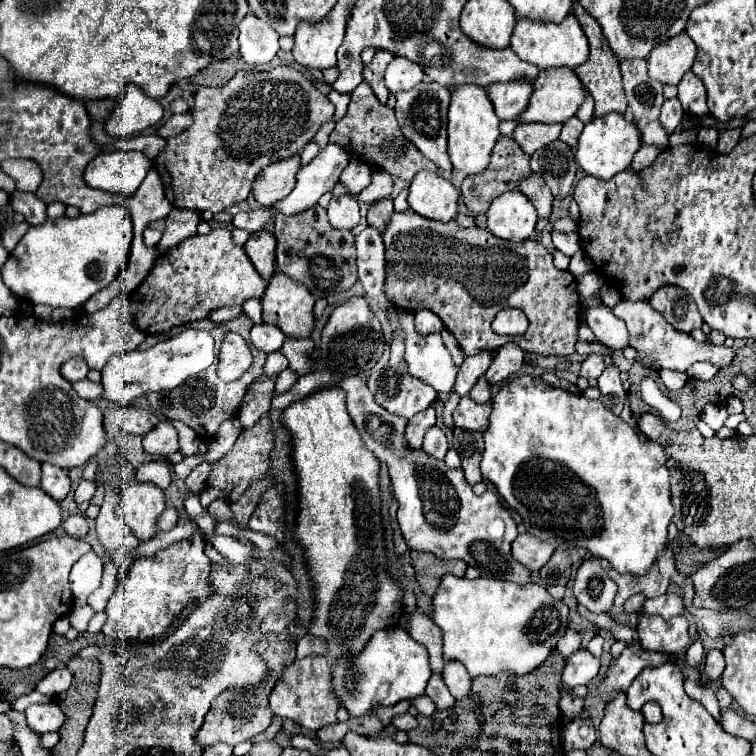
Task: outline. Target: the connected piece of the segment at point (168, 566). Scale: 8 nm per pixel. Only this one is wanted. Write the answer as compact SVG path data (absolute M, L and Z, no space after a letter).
M197 535L191 541L177 541L177 543L169 545L167 549L157 551L155 557L139 557L139 559L135 559L133 565L129 567L127 579L123 581L123 585L115 591L115 595L107 603L107 609L105 609L107 623L103 625L103 635L117 637L122 641L145 642L145 639L159 637L171 625L173 617L181 613L181 609L185 607L185 603L189 599L201 599L203 601L211 593L209 587L207 587L207 575L209 575L211 561L205 557L203 545L205 545L205 541Z

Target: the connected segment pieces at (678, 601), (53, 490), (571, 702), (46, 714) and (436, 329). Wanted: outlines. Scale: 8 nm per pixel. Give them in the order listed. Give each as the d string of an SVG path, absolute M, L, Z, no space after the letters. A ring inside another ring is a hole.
M665 593L659 597L647 599L643 607L645 615L659 615L665 621L669 621L671 617L683 615L683 611L685 611L685 603L683 603L683 597L677 593Z
M43 463L43 479L41 479L41 489L49 493L55 501L63 501L65 495L69 493L69 477L65 469L59 469L51 463Z
M565 695L565 697L561 697L561 701L559 701L559 709L561 709L563 717L571 721L571 719L575 719L575 717L581 713L581 709L585 709L585 699L581 699L581 697L573 699L573 697Z
M55 701L43 705L31 705L25 711L25 715L27 715L29 729L33 729L37 735L43 735L47 731L57 731L65 721L65 715Z
M417 311L415 313L415 331L419 335L429 335L429 333L441 333L443 323L439 317L431 311Z

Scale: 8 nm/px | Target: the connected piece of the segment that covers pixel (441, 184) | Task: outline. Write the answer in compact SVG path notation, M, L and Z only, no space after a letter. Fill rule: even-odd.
M421 171L413 177L409 187L409 207L419 213L421 217L435 219L435 221L451 221L457 215L457 199L459 189L451 185L445 177Z

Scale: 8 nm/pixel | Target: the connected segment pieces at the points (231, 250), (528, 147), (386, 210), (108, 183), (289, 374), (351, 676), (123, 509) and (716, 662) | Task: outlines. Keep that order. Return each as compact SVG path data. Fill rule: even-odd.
M213 229L209 235L193 235L179 243L175 249L161 255L153 267L153 271L147 275L147 279L139 285L139 289L131 295L131 315L139 329L147 335L159 335L169 331L171 327L177 327L181 323L205 319L211 309L225 307L225 305L241 305L245 299L261 299L263 289L267 287L267 281L257 273L253 263L249 261L243 247L237 247L231 241L229 229Z
M519 123L513 131L513 139L519 143L525 155L533 155L537 149L559 139L561 125L543 125L543 123Z
M381 199L381 201L371 205L371 209L367 213L367 225L375 227L383 235L391 215L393 215L393 201L391 199Z
M113 151L99 155L99 159L93 159L87 165L85 181L95 189L123 193L123 197L131 197L149 169L151 161L145 153Z
M285 369L285 371L277 377L277 381L275 381L275 391L273 391L271 399L273 399L273 397L277 397L277 395L287 393L287 391L293 387L293 383L295 383L295 381L297 381L297 373L295 373L295 371L291 371L291 369Z
M395 627L375 633L375 637L371 637L371 645L367 645L363 655L355 657L355 665L351 665L351 669L347 669L347 665L333 669L333 687L339 703L347 707L349 715L359 717L373 711L377 705L389 707L401 699L423 695L429 677L431 667L425 645L413 641L403 627Z
M131 481L123 489L119 501L119 515L133 529L133 535L139 541L149 541L157 533L159 515L165 511L163 491L151 483Z
M711 649L703 663L701 663L701 675L703 675L703 681L705 683L711 683L715 679L721 679L721 673L725 669L725 657L723 657L723 651L719 649Z

